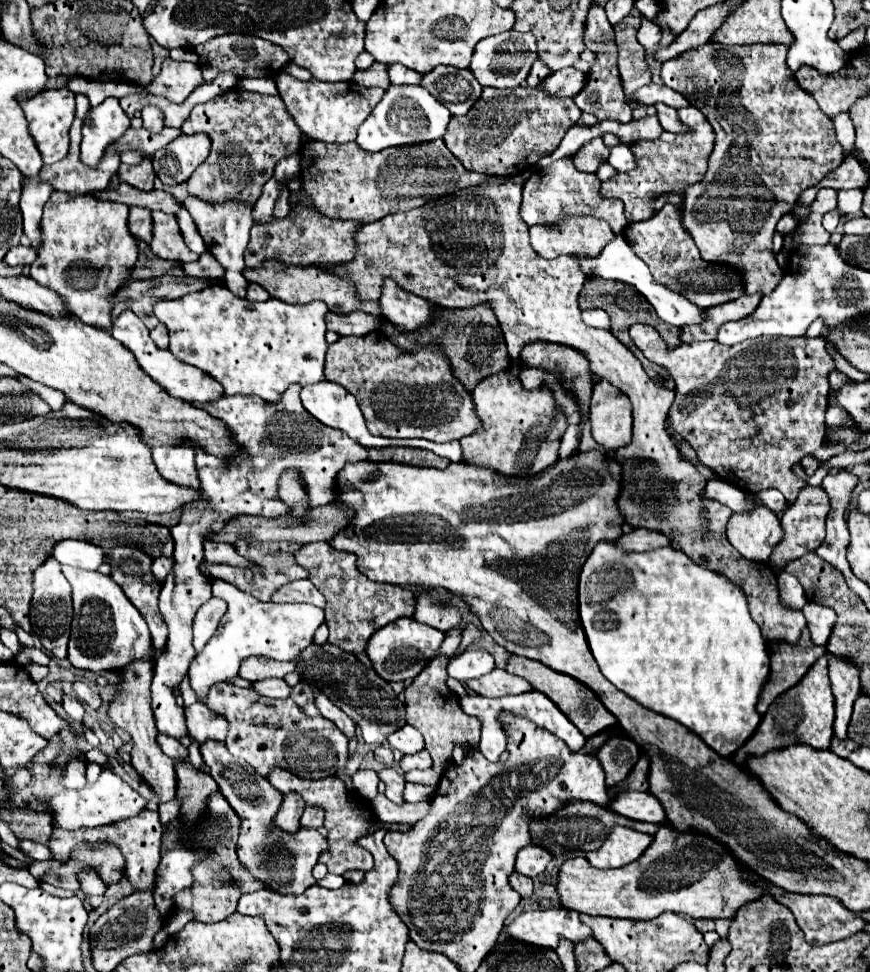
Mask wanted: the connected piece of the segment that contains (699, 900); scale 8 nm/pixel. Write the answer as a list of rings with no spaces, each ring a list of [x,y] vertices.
[[[660,828],[654,834],[654,840],[646,852],[616,870],[600,870],[594,868],[586,858],[570,858],[562,864],[558,872],[558,896],[560,906],[568,910],[578,910],[590,916],[610,916],[610,918],[630,918],[630,920],[652,920],[662,912],[676,912],[686,914],[690,918],[734,918],[738,908],[760,898],[762,890],[746,884],[742,874],[748,870],[740,866],[728,850],[722,850],[722,844],[716,844],[708,836],[700,834],[682,834],[674,828]]]

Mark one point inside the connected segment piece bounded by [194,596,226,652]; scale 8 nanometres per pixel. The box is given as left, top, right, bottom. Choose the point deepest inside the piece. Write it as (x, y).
(208, 617)

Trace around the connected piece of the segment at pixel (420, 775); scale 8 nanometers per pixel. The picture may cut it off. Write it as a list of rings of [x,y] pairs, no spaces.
[[[428,768],[428,770],[412,770],[412,772],[406,772],[404,774],[404,780],[406,782],[416,782],[416,784],[426,784],[426,786],[438,786],[440,776],[434,776],[434,770]]]

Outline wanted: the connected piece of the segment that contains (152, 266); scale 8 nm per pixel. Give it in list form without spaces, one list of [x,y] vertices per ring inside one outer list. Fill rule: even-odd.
[[[146,242],[138,244],[138,262],[132,270],[132,278],[152,278],[152,276],[164,276],[164,274],[174,274],[174,276],[184,276],[184,270],[172,262],[172,260],[162,260],[154,256],[150,246]]]

